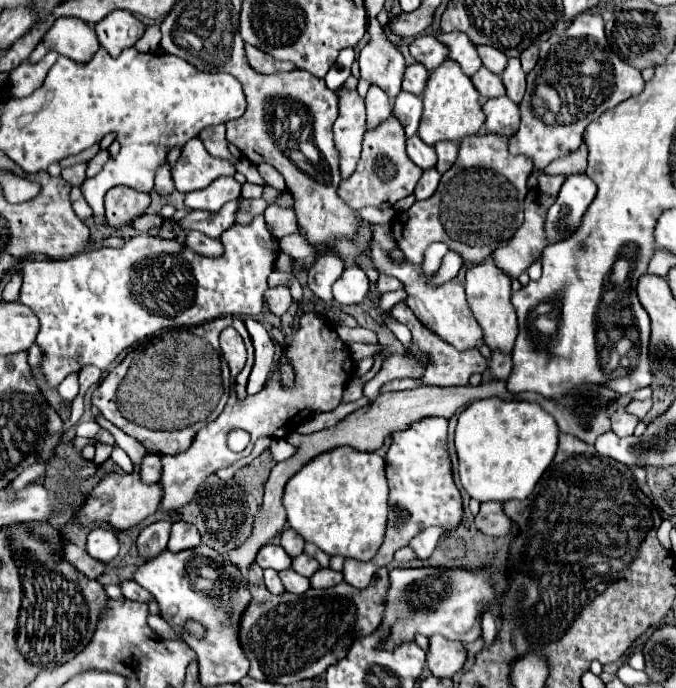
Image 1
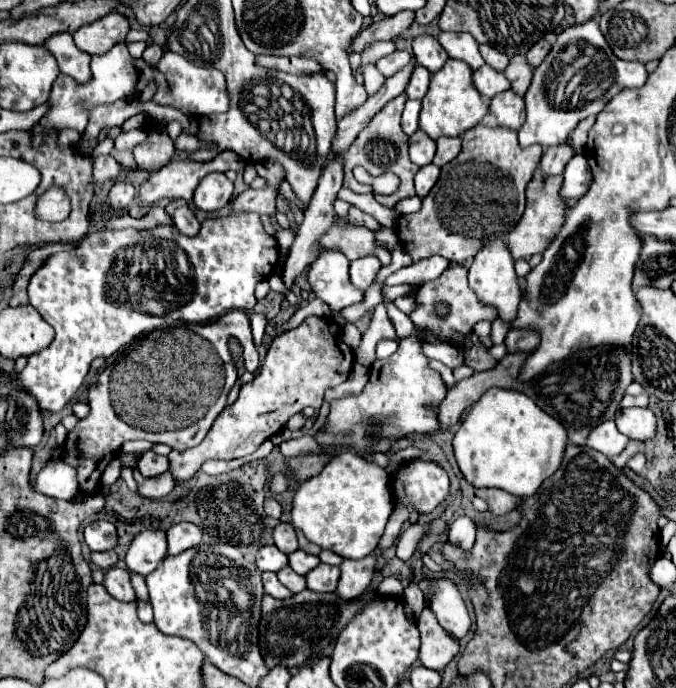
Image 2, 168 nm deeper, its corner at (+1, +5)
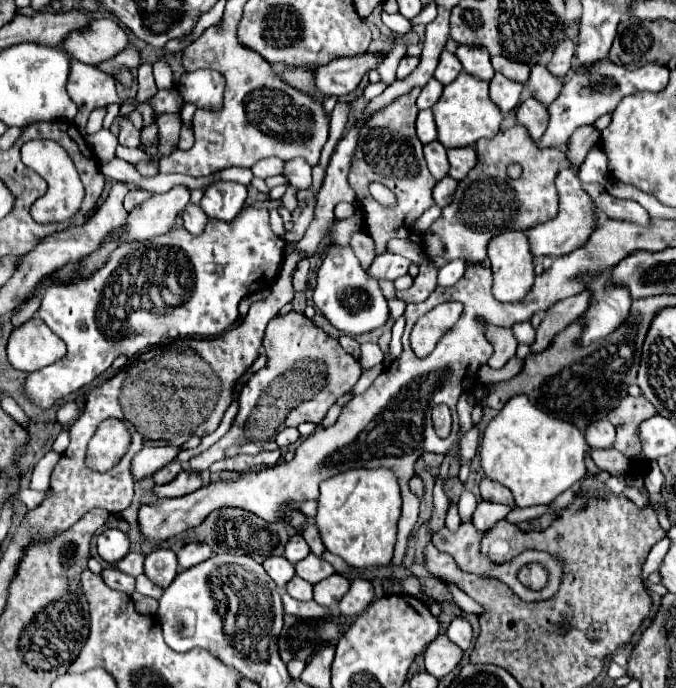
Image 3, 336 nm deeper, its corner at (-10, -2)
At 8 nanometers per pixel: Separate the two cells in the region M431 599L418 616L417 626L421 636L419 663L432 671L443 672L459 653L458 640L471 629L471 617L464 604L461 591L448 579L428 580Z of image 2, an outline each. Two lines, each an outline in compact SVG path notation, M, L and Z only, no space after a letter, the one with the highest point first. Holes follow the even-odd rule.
M448 579L428 580L431 599L428 606L440 626L455 639L462 639L471 629L471 617L461 591Z
M428 605L420 612L416 622L421 636L419 663L432 671L443 672L459 653L459 641L440 626Z

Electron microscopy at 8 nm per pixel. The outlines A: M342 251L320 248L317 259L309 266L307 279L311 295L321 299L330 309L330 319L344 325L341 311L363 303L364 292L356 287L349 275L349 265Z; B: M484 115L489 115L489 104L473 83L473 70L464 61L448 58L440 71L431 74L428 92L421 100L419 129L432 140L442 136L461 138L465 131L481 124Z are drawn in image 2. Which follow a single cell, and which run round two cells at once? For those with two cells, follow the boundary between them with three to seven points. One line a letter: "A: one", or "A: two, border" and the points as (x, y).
A: one
B: one

